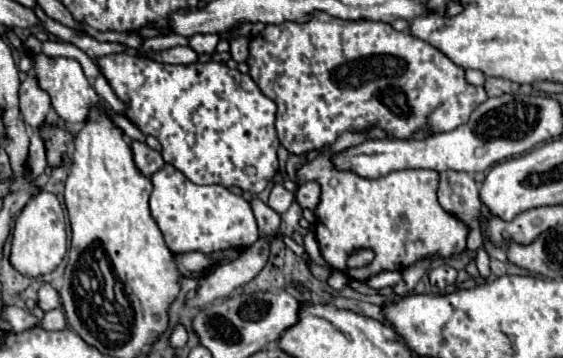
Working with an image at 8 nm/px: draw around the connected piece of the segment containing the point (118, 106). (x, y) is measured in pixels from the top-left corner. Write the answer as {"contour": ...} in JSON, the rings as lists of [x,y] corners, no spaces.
{"contour":[[[98,75],[98,77],[94,79],[94,89],[96,89],[96,93],[98,93],[116,113],[122,113],[122,115],[124,115],[124,103],[114,95],[114,91],[110,89],[110,85],[108,85],[108,81],[106,81],[104,75]]]}

